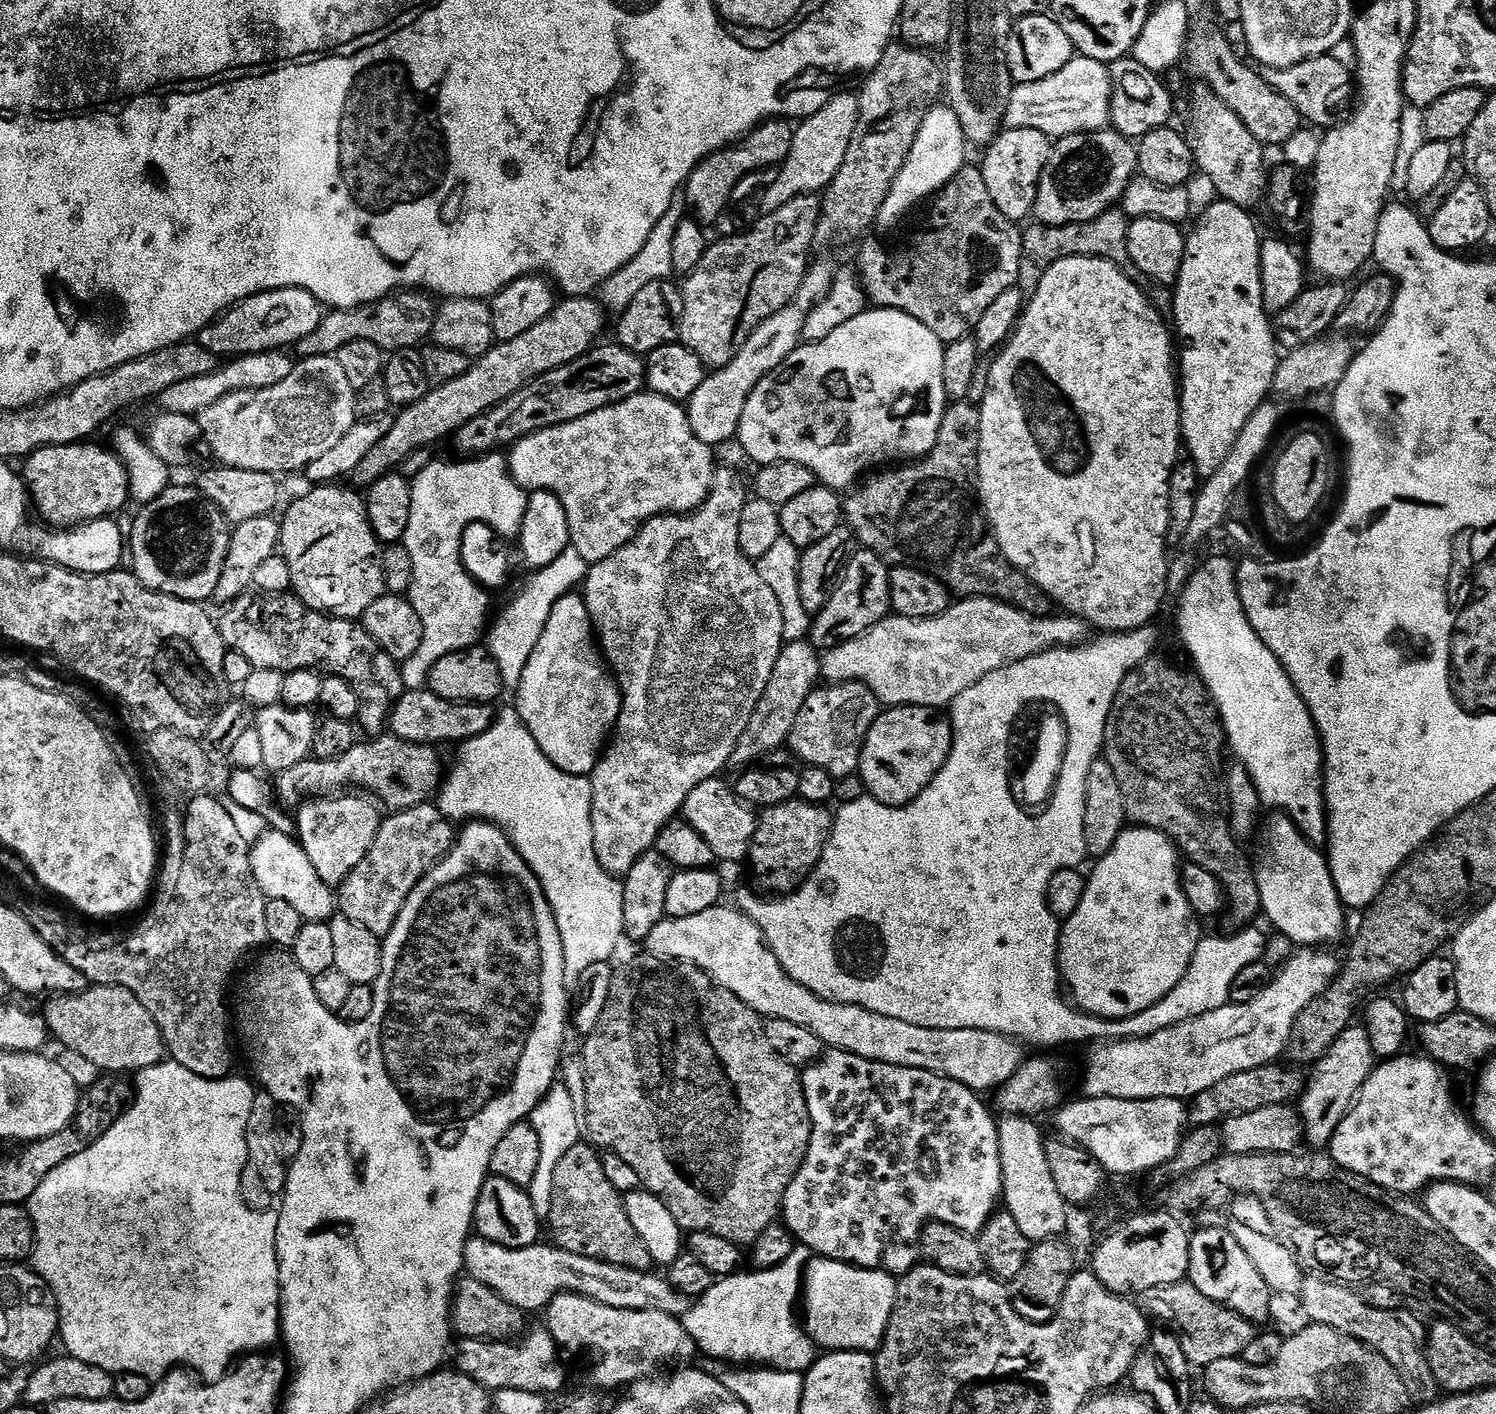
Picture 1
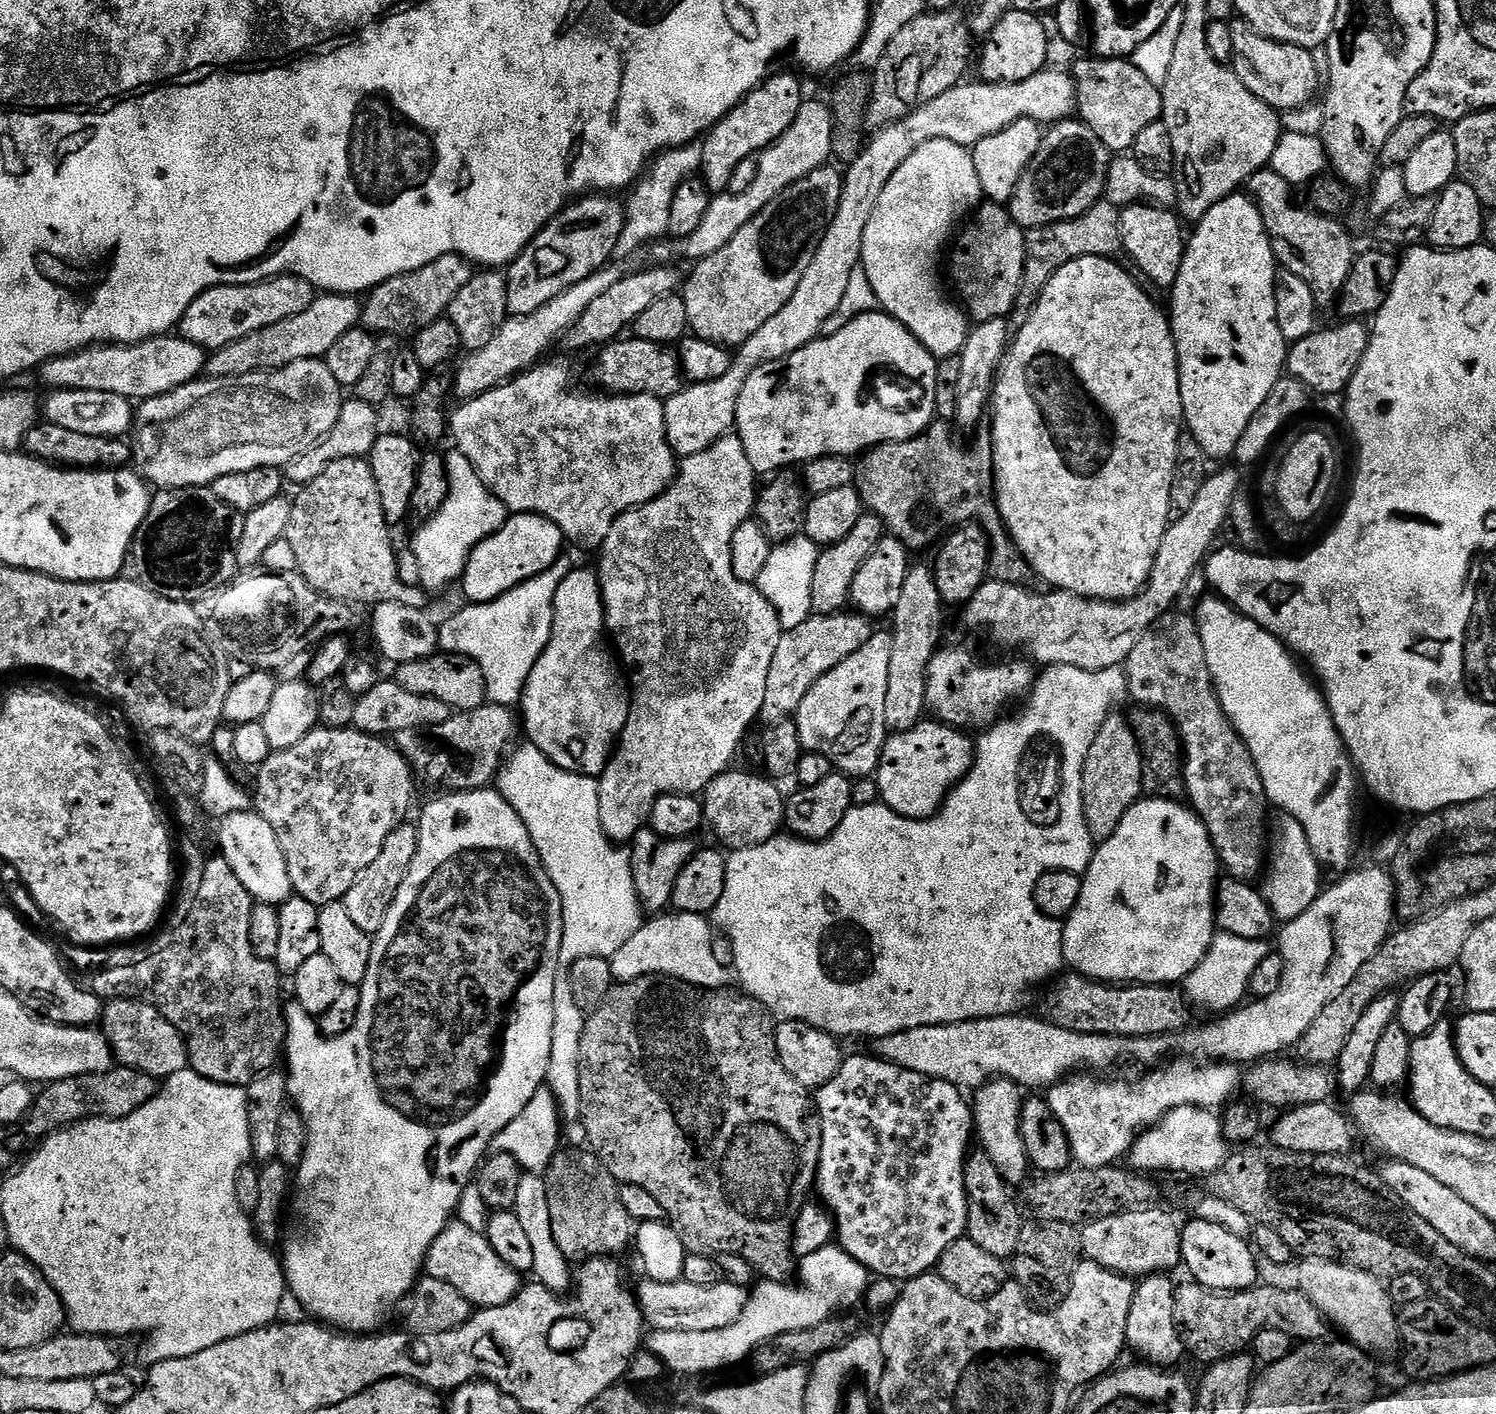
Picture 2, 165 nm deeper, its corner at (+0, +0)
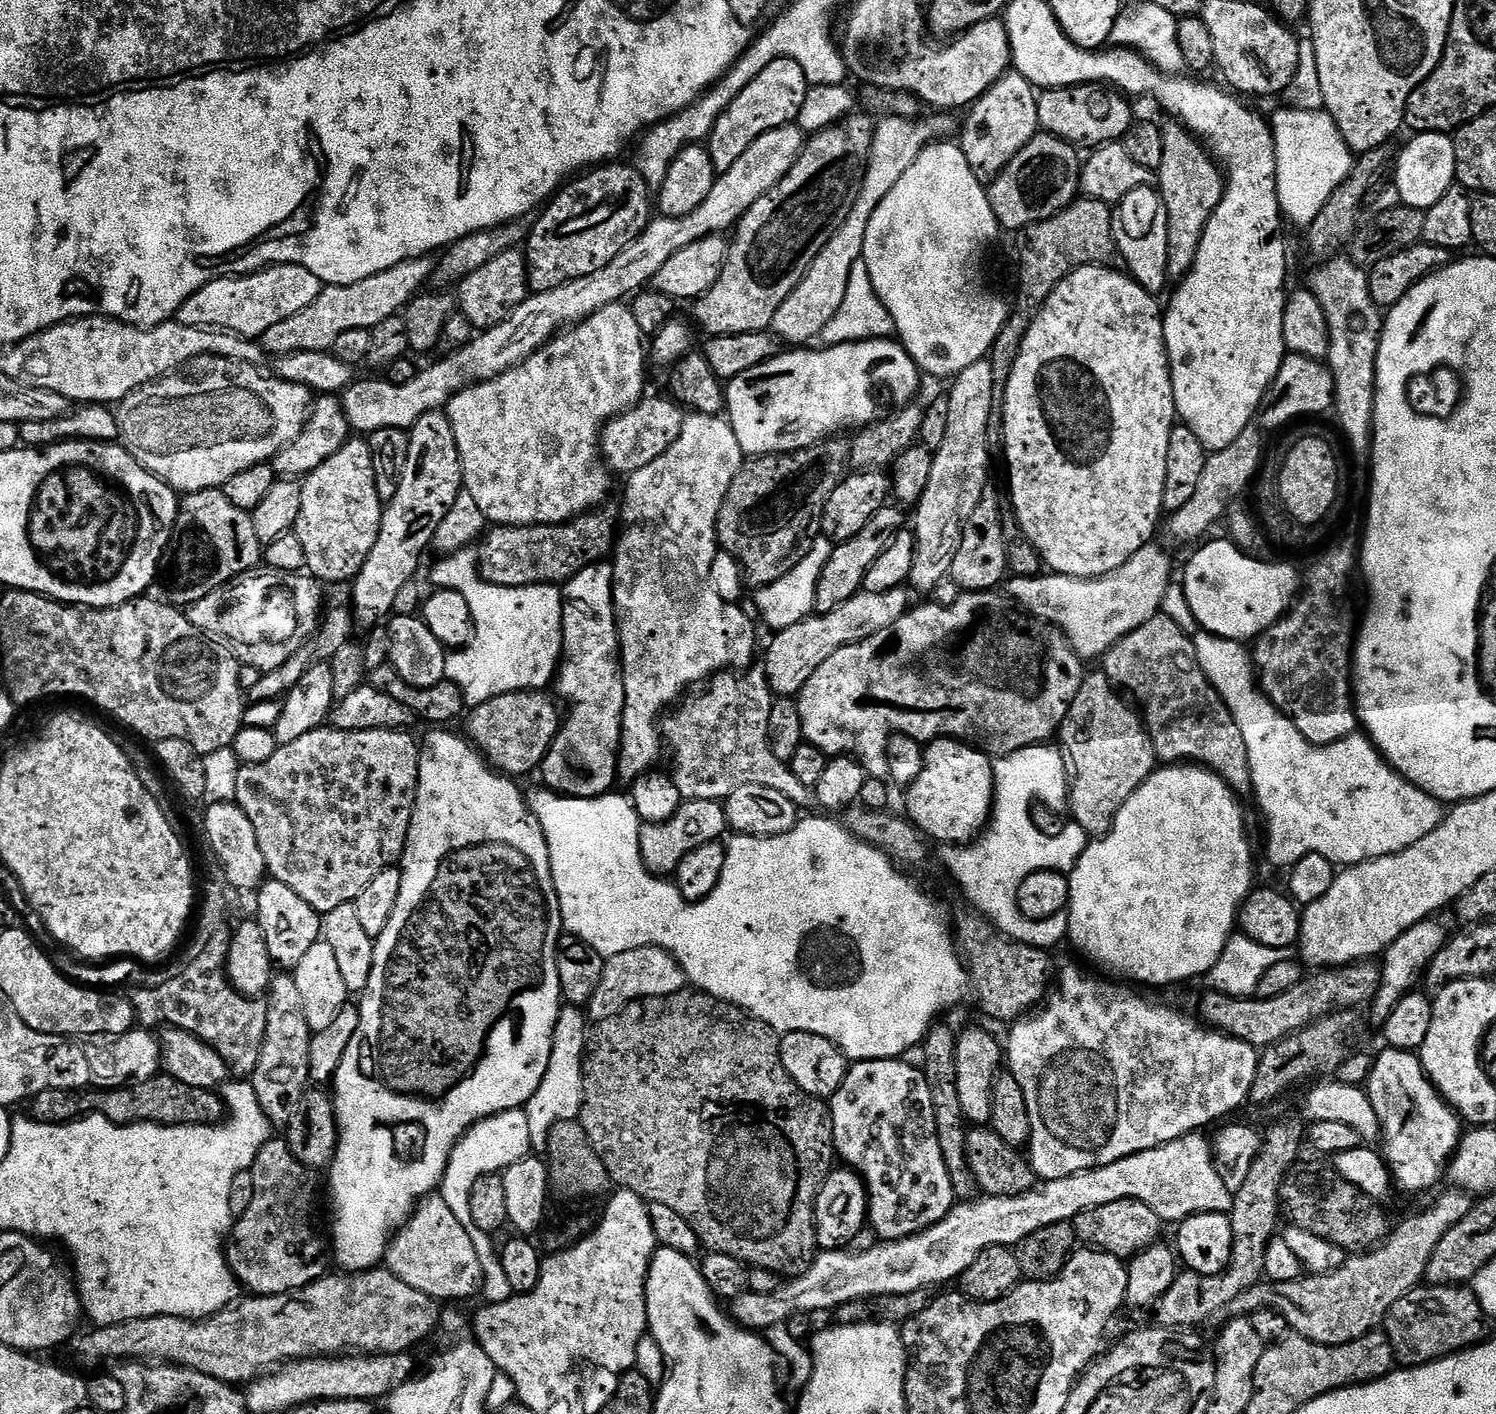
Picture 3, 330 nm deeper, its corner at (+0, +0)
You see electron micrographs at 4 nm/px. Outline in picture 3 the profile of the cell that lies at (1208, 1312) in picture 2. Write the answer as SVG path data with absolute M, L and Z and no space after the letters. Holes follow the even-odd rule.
M1449 1187L1449 1192L1444 1192L1437 1198L1436 1204L1429 1206L1425 1212L1404 1220L1400 1225L1395 1225L1394 1231L1383 1244L1359 1254L1352 1254L1345 1259L1342 1266L1333 1272L1317 1272L1315 1274L1301 1274L1294 1282L1261 1282L1255 1284L1250 1290L1238 1294L1224 1309L1223 1315L1228 1318L1248 1318L1253 1312L1269 1308L1274 1310L1288 1323L1289 1329L1295 1335L1306 1338L1315 1344L1338 1346L1346 1342L1354 1342L1354 1338L1362 1338L1368 1332L1377 1331L1388 1318L1388 1312L1407 1292L1412 1292L1421 1287L1430 1262L1430 1254L1434 1254L1434 1246L1446 1238L1446 1230L1458 1226L1466 1214L1470 1214L1474 1200L1467 1192L1459 1188Z

